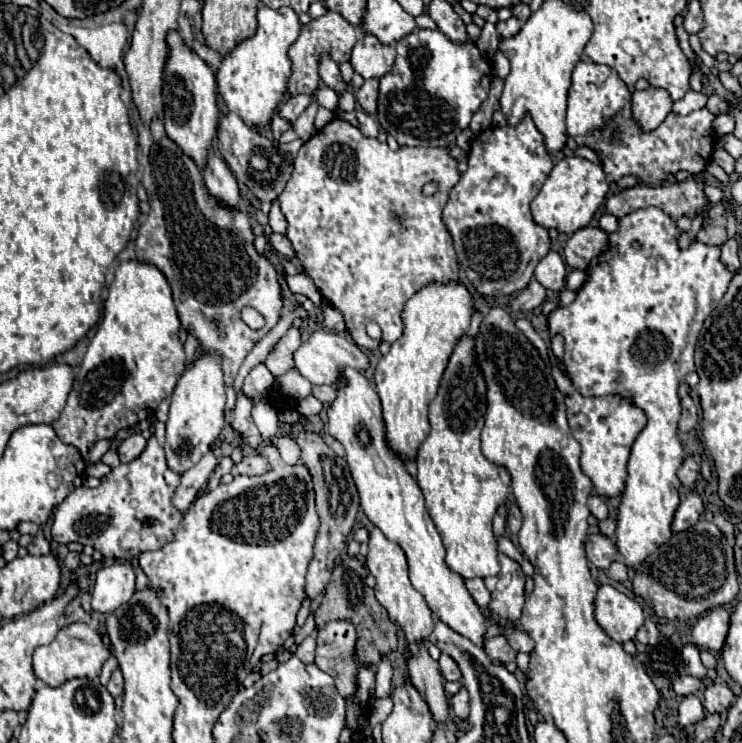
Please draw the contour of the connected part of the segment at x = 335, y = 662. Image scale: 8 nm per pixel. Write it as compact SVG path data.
M331 621L317 633L315 665L335 679L335 687L345 699L355 691L355 639L355 627L347 621Z

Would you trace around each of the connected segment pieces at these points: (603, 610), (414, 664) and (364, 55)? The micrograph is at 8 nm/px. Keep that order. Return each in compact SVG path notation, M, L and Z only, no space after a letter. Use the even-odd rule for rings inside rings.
M599 585L595 595L595 619L617 643L631 641L643 625L641 605L617 591L613 585Z
M421 645L419 655L407 655L407 673L411 683L419 689L419 693L425 695L433 719L445 721L449 715L449 703L443 691L443 677L439 671L439 663L429 657L425 645Z
M363 35L351 55L351 65L355 73L359 73L363 79L381 77L387 71L391 71L395 61L395 49L393 45L383 45L375 35Z

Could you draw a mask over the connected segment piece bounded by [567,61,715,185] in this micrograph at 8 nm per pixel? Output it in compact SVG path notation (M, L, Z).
M579 61L573 69L567 105L567 135L571 135L577 145L585 145L597 153L609 181L637 175L643 185L661 185L669 173L681 169L701 179L715 147L713 119L715 115L707 109L697 109L689 115L669 113L655 131L645 133L631 115L631 93L615 69L593 61Z

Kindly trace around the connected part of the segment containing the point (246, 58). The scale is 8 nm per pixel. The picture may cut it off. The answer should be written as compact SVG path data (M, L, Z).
M261 5L257 19L259 27L255 35L237 43L223 57L223 63L217 69L217 89L225 99L229 111L237 113L251 127L267 125L273 119L275 109L283 101L287 79L291 75L291 61L287 59L287 49L301 31L299 15L291 7L271 9Z

